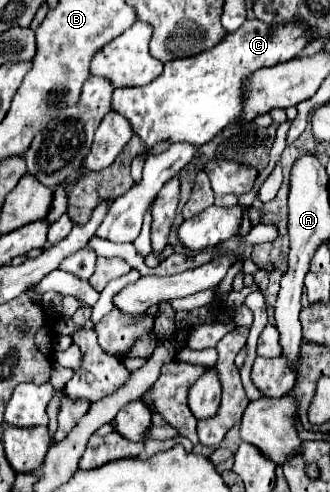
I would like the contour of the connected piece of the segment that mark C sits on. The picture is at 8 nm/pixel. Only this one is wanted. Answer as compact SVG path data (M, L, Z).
M260 19L244 21L240 29L228 33L212 49L166 63L162 75L152 83L114 89L112 109L130 119L134 133L142 137L148 149L164 139L172 143L190 141L194 145L204 145L222 129L242 119L244 85L252 73L294 59L312 41L310 25L304 19L284 23L264 23Z

